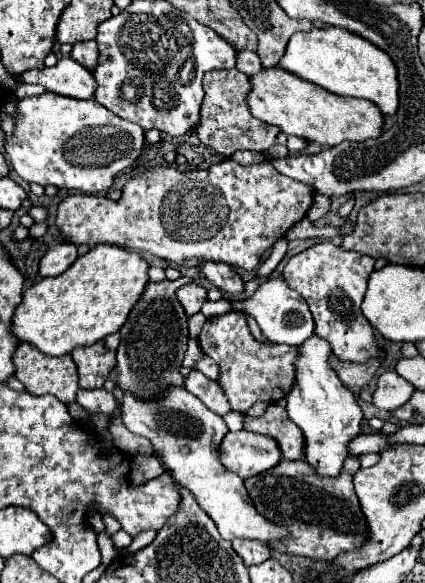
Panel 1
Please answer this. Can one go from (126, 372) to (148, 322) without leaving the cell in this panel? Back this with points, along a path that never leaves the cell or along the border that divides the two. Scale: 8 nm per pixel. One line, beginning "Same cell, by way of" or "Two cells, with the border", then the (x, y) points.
Same cell, by way of (131, 374)

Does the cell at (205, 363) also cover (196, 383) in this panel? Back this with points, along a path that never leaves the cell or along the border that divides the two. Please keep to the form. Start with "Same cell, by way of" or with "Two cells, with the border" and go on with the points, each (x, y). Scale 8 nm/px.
Two cells, with the border (196, 370), (199, 370), (205, 377), (208, 377), (213, 381), (218, 381)

